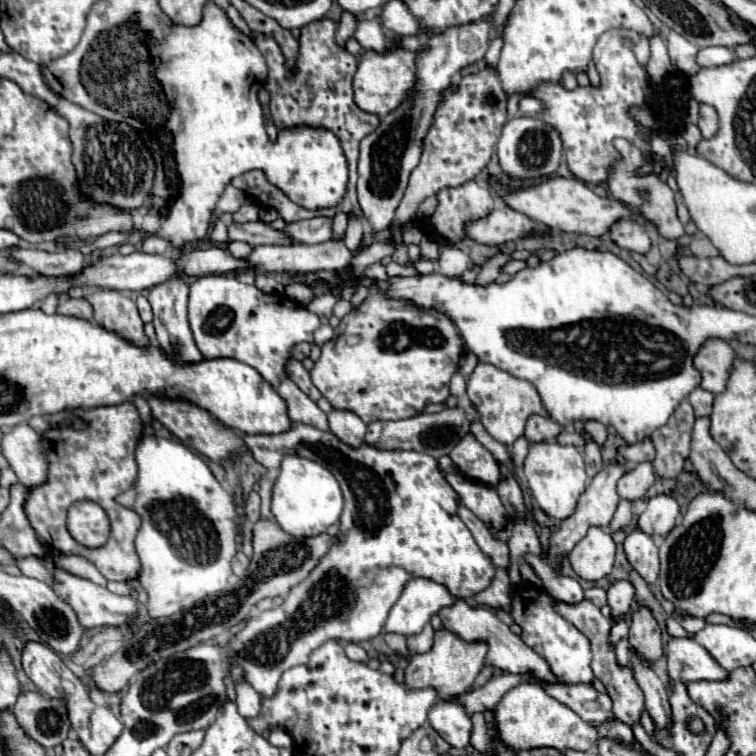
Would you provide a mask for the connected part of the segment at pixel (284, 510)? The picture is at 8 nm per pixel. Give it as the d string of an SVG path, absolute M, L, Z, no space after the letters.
M284 457L280 475L272 489L272 513L278 525L294 537L312 537L338 523L342 513L342 491L336 477L320 463L304 457Z

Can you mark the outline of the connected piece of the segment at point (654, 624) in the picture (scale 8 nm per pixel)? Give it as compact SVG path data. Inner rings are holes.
M640 605L636 611L632 611L628 641L630 647L634 647L648 661L662 657L662 631L656 617L646 605Z

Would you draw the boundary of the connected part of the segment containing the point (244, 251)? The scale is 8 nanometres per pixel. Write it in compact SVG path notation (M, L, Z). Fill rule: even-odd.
M228 241L228 247L226 247L234 257L246 257L252 247L248 243L240 243L240 241Z

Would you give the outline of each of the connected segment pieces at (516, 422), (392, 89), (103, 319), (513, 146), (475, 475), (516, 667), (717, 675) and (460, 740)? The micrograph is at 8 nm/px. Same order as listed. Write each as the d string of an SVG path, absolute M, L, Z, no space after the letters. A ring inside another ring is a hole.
M480 363L472 371L472 375L468 379L468 397L470 397L472 405L476 405L476 409L480 413L480 421L486 427L486 431L502 445L512 445L524 433L526 419L530 415L534 415L534 413L548 415L546 409L542 407L536 387L532 383L516 379L510 373L496 369L490 363Z
M392 47L386 53L362 51L352 87L354 103L362 111L376 117L386 117L388 113L392 113L392 109L400 107L404 97L408 97L408 93L412 93L412 89L416 87L416 53L402 47Z
M96 289L86 299L94 307L94 321L136 345L148 345L144 323L134 301L114 289Z
M520 115L514 119L508 119L502 135L498 139L498 157L502 169L512 177L548 177L554 173L562 159L562 141L554 127L544 123L538 115Z
M468 433L450 453L450 459L458 465L460 475L486 483L496 485L500 481L500 469L498 461L492 457L490 451L486 451L472 433Z
M456 599L452 605L448 605L448 609L440 609L438 617L442 619L444 627L448 631L454 631L456 635L460 635L464 641L486 641L488 643L488 655L486 655L486 663L492 665L492 667L498 667L502 669L504 673L534 673L536 677L540 677L542 681L558 681L548 663L536 655L530 647L526 647L522 643L522 639L518 635L514 635L508 625L504 625L496 613L488 607L476 607L476 605L470 605L468 601L464 599Z
M670 639L668 641L668 675L674 681L724 681L730 673L718 665L718 661L694 639Z
M444 701L432 705L432 709L428 711L428 723L452 747L468 747L472 721L458 703Z

